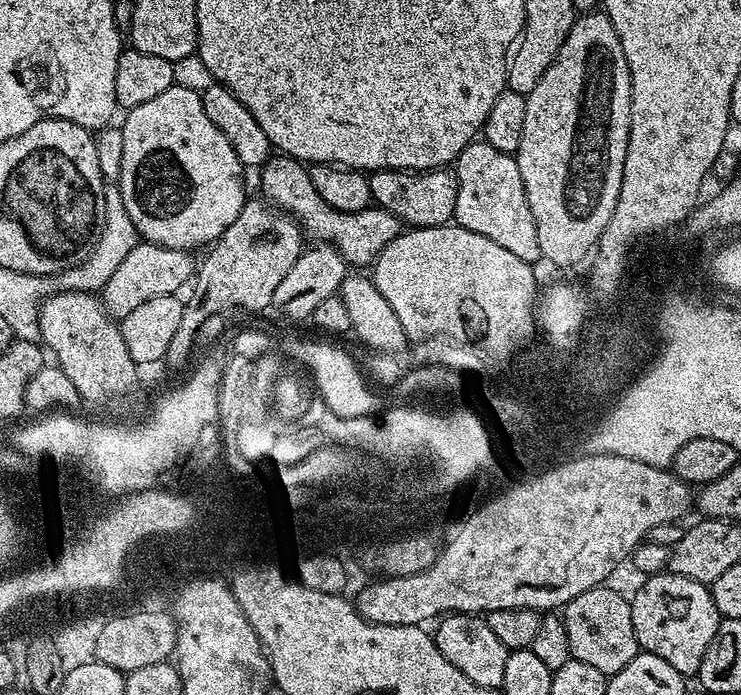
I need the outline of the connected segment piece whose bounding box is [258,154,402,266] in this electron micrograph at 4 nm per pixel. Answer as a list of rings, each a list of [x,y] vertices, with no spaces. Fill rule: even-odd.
[[[283,154],[269,156],[259,169],[258,175],[260,175],[260,188],[264,191],[261,192],[263,199],[267,200],[274,208],[296,220],[309,237],[311,237],[310,235],[313,236],[313,241],[335,246],[349,266],[356,266],[356,264],[371,265],[378,258],[378,254],[382,254],[382,250],[386,250],[386,246],[390,246],[390,242],[394,242],[394,238],[398,238],[401,234],[400,219],[379,206],[370,206],[366,210],[358,210],[357,212],[339,212],[328,206],[314,190],[314,182],[310,182],[308,177],[308,168],[301,161],[294,159],[293,156]]]

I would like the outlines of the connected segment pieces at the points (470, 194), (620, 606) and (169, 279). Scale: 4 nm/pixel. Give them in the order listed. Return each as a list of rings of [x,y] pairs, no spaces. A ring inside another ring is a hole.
[[[473,142],[456,159],[454,175],[458,182],[455,223],[474,234],[482,234],[482,238],[490,238],[490,242],[498,242],[498,246],[522,258],[522,262],[535,265],[541,259],[538,230],[534,226],[534,214],[530,214],[530,202],[526,202],[526,186],[522,186],[522,173],[518,170],[515,155],[494,150],[494,146],[483,142]]]
[[[608,587],[591,588],[586,590],[586,594],[578,594],[578,598],[563,605],[562,619],[566,635],[570,637],[572,659],[595,666],[597,670],[602,670],[602,674],[610,677],[622,670],[622,666],[629,664],[636,653],[641,651],[641,646],[634,634],[629,597]]]
[[[141,242],[126,254],[122,266],[114,270],[110,282],[102,289],[102,303],[108,315],[119,322],[130,314],[142,302],[150,302],[150,298],[177,295],[184,283],[193,279],[198,267],[197,261],[192,261],[193,253],[182,248],[167,248],[161,244]]]

